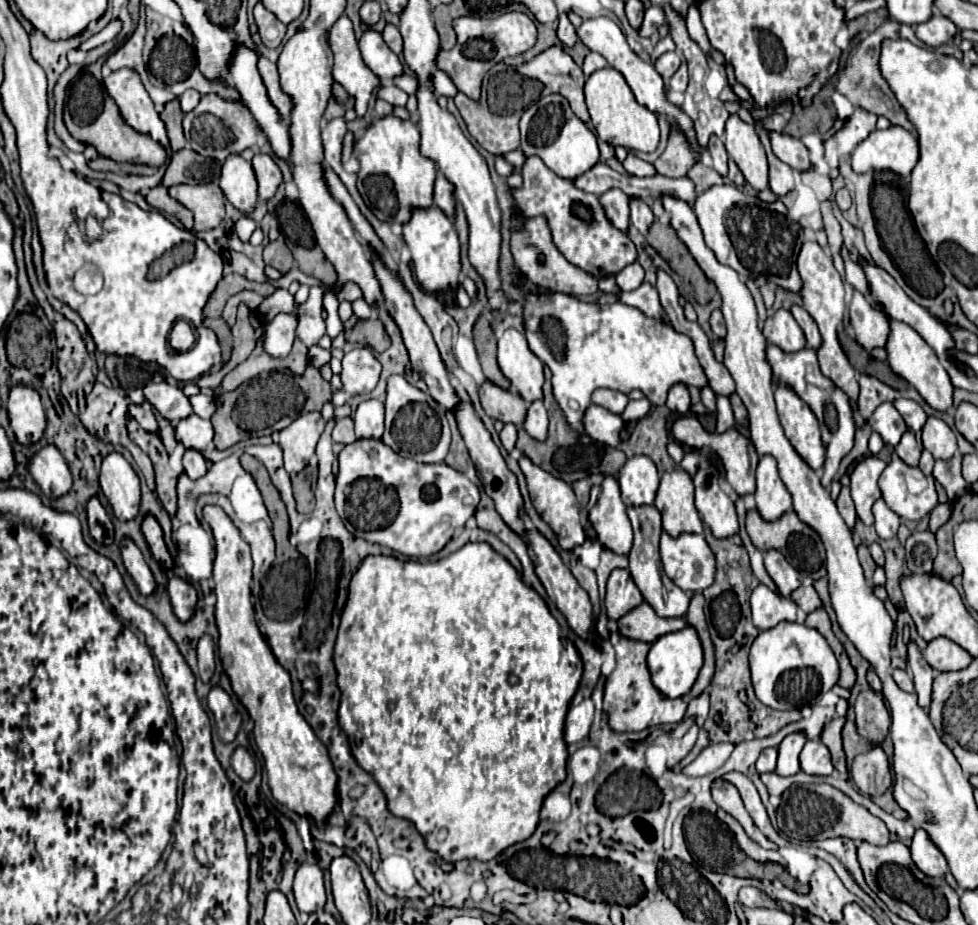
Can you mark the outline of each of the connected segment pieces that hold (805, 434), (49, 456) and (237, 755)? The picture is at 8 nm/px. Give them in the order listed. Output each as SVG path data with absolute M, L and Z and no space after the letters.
M778 386L774 390L774 398L786 438L812 470L820 470L824 466L826 446L822 442L816 416L808 404L796 398L796 394L792 394L792 390L786 386Z
M54 444L38 450L30 460L30 474L48 498L58 498L72 488L72 474Z
M236 748L232 754L232 768L242 780L250 780L254 776L254 760L246 752L246 748Z

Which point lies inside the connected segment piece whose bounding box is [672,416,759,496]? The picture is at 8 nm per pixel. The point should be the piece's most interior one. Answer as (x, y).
(740, 459)

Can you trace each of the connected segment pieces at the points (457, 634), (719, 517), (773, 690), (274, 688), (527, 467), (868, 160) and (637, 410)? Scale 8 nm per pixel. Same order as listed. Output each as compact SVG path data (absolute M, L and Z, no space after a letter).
M476 542L476 544L466 544L462 546L460 550L452 552L450 556L438 560L438 562L414 562L414 560L398 560L394 556L368 556L364 558L362 566L356 570L356 574L352 576L350 580L350 586L348 586L348 595L346 604L344 606L344 612L342 612L342 622L340 622L337 638L336 638L336 650L334 650L334 662L336 662L336 672L338 672L338 688L342 692L342 698L340 698L340 710L338 710L338 722L340 722L340 728L346 732L348 736L348 742L350 742L350 748L352 748L352 754L354 758L358 760L358 764L376 778L378 786L384 790L386 798L388 798L388 808L392 810L392 814L396 814L398 818L404 818L404 820L410 820L416 830L426 836L430 834L430 844L426 844L432 852L436 852L440 858L444 858L446 862L456 862L456 860L482 860L482 862L488 862L492 858L496 858L502 850L506 850L508 846L516 844L516 842L522 842L528 838L528 834L534 834L538 822L540 822L540 806L542 806L542 800L556 788L556 784L560 784L564 778L566 778L566 742L564 742L564 718L566 718L566 712L568 712L568 706L570 706L570 700L580 684L580 678L582 678L582 662L580 662L580 656L576 652L576 648L569 640L562 640L560 636L560 626L558 622L554 620L554 616L550 614L546 602L536 594L536 590L532 590L530 586L526 586L518 572L514 570L514 566L504 558L500 556L498 552L492 550L490 544L486 542Z
M714 466L700 468L694 474L696 486L696 510L704 524L716 538L730 538L738 534L738 518L734 502L718 486L718 470Z
M780 622L756 636L750 648L750 672L762 704L774 710L800 710L838 682L838 660L818 630L798 622Z
M206 506L204 508L204 520L210 524L214 542L216 542L216 558L214 558L214 594L216 594L216 624L220 630L218 640L218 654L224 666L224 672L230 678L230 684L234 688L234 694L240 698L240 702L246 706L250 718L254 720L254 740L264 756L264 766L268 772L268 784L272 790L272 796L280 804L300 816L310 816L318 824L326 822L328 816L334 812L338 804L338 776L332 768L332 762L328 758L326 746L318 740L314 730L308 726L308 722L302 718L302 714L296 708L296 700L292 696L292 682L288 672L278 664L274 658L270 646L266 644L264 636L258 630L258 624L254 620L254 606L250 600L250 586L252 586L252 556L250 546L240 536L240 530L232 524L228 514L218 506Z
M526 456L520 458L520 468L522 468L524 476L526 476L526 484L528 484L528 492L530 492L530 500L534 504L534 508L538 510L542 520L556 532L560 546L564 550L572 550L574 546L584 544L584 530L582 530L580 522L578 522L578 500L576 500L572 488L564 480L554 478L552 474L540 470Z
M900 126L874 130L850 154L850 164L856 174L892 170L900 176L910 176L918 162L916 136Z
M642 398L642 400L630 400L620 416L624 422L630 422L630 420L644 418L648 412L650 412L650 402L646 398Z

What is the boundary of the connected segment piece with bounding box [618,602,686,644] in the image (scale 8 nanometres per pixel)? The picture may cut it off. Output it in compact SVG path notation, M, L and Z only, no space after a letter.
M642 602L640 606L636 606L636 610L630 610L624 618L618 620L618 630L622 636L648 644L656 642L664 634L682 628L686 628L684 618L660 618L648 602Z

